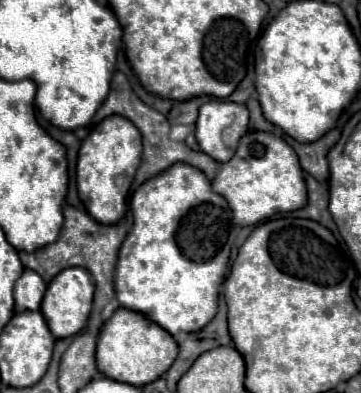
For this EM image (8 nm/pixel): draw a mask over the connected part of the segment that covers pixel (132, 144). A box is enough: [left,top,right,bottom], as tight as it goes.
[77,116,141,224]

